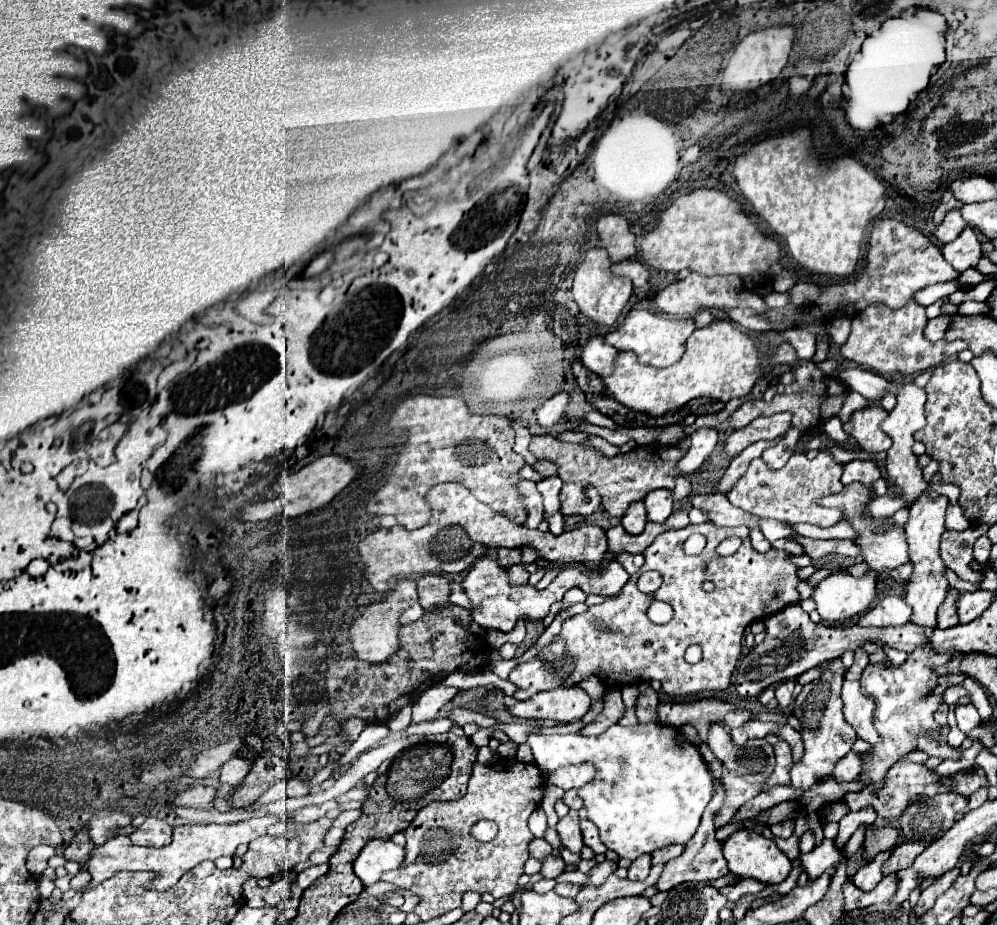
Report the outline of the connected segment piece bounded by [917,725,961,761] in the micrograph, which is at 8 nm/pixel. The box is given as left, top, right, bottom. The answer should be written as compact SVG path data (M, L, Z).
M949 725L941 727L941 731L933 737L929 735L919 735L917 737L917 749L927 753L929 757L937 757L937 759L953 759L953 761L959 761L961 759L961 751L957 747L951 747L947 743L947 735L949 735Z

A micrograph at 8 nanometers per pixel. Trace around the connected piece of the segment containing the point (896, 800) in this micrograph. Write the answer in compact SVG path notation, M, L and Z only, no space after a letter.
M895 763L887 775L885 775L885 785L881 789L873 789L873 787L865 787L859 793L847 793L845 801L849 805L851 811L857 811L865 805L873 805L879 817L887 817L887 819L899 819L903 815L903 809L907 809L909 803L913 803L913 797L919 795L931 795L931 793L939 793L939 791L947 791L947 787L939 785L939 775L935 775L929 769L923 769L923 765L919 763Z

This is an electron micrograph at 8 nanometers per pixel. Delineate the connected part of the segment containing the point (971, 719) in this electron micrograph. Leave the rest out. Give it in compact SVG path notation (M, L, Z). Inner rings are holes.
M971 703L959 705L959 707L955 709L955 715L957 715L957 727L959 727L963 733L969 733L969 731L973 731L975 727L981 725L981 717L979 717L977 709L975 709Z

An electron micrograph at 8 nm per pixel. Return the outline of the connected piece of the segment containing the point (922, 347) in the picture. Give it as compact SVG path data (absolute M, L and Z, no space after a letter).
M915 299L907 301L901 309L891 309L887 307L885 303L875 303L875 305L869 305L865 307L863 311L859 311L853 321L851 321L851 335L847 339L845 345L841 345L841 355L849 361L855 361L863 367L869 367L873 369L875 373L879 375L895 375L895 373L901 373L901 375L913 375L913 373L921 373L925 369L933 369L937 367L939 363L943 363L945 359L951 359L955 357L959 351L967 349L967 341L963 339L955 339L955 341L937 341L937 343L931 343L925 335L923 335L923 329L927 325L927 315L925 315L925 307L919 305Z

